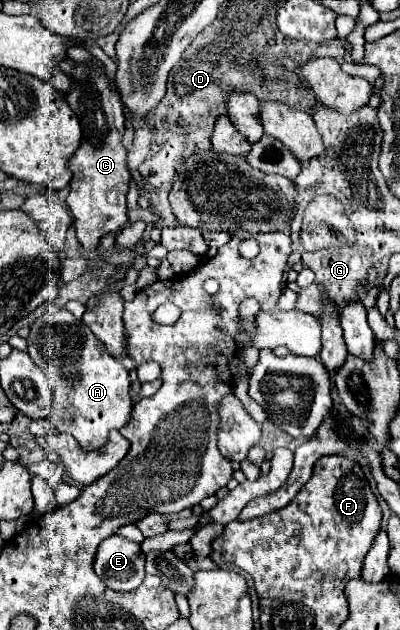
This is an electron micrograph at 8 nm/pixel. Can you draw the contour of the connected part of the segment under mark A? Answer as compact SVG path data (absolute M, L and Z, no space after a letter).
M58 310L56 314L48 314L38 318L32 324L28 336L28 354L30 358L46 372L52 388L54 388L54 404L48 420L58 432L66 432L74 436L82 448L98 450L108 442L110 430L122 430L132 420L132 398L130 398L130 380L124 366L120 366L104 348L104 344L82 324L82 320L74 318L68 310Z

